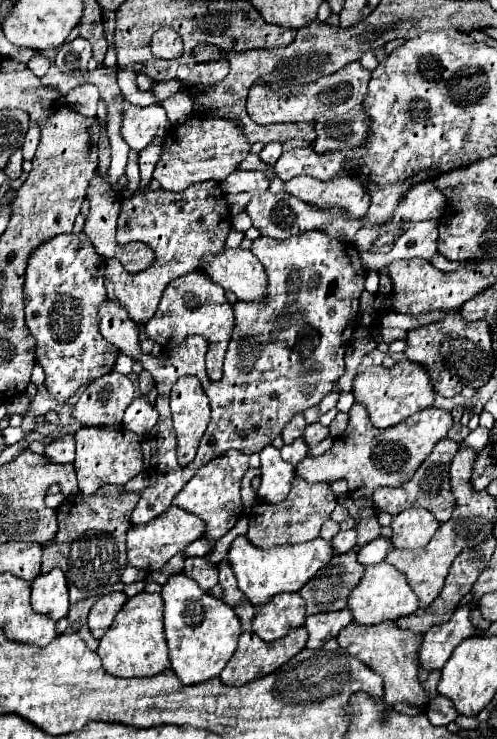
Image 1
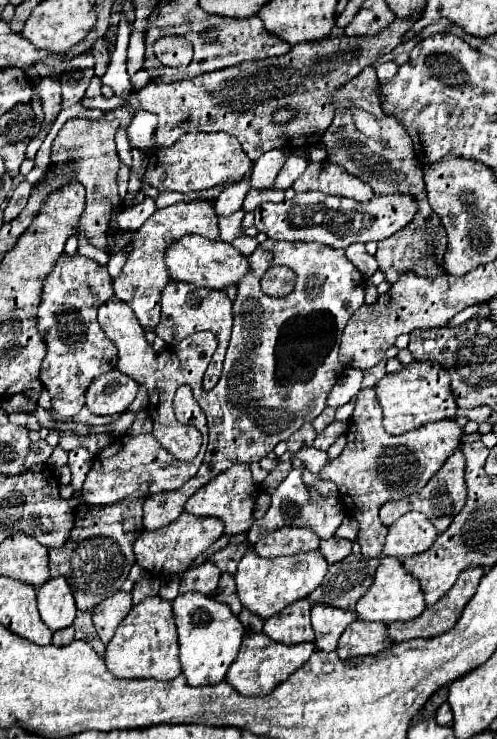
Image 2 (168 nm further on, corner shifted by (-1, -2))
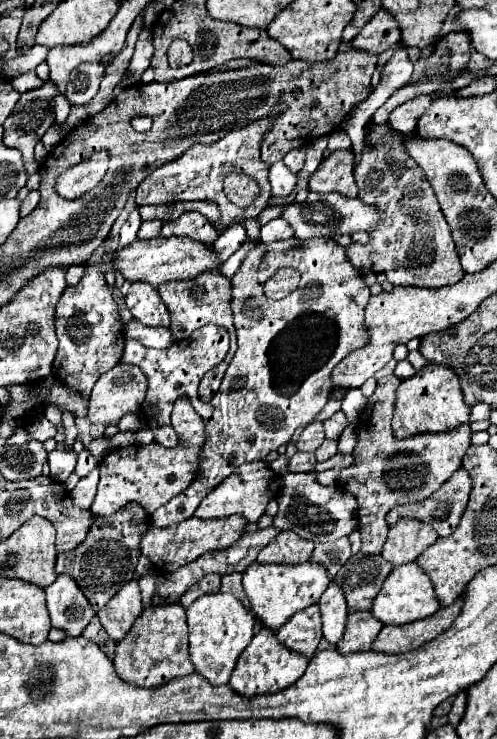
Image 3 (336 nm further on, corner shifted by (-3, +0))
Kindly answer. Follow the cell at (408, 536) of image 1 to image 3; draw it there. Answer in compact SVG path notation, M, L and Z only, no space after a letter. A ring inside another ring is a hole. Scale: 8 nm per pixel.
M404 518L390 526L382 556L394 566L414 562L436 540L438 534L430 524L416 518Z

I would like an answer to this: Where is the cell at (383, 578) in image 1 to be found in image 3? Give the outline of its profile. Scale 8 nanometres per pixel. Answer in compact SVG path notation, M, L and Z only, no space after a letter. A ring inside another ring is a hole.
M410 562L392 568L392 574L388 574L388 578L384 580L384 586L380 588L380 594L376 596L376 602L372 604L370 612L384 624L406 624L418 618L426 618L438 608L440 604L436 600L430 578L424 574L424 570L420 570L416 562Z

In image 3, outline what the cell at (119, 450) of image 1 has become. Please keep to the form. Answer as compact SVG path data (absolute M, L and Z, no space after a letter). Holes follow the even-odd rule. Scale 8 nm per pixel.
M186 397L178 398L173 405L172 426L176 428L176 434L180 438L188 438L188 442L182 442L176 448L164 448L158 442L152 444L132 444L130 448L112 450L104 456L100 462L100 484L98 494L90 506L90 512L94 516L110 516L128 502L138 502L144 506L148 514L152 514L158 506L166 504L172 496L180 494L184 488L192 484L192 480L198 474L200 454L204 446L205 423L193 409ZM188 418L190 418L190 434L188 434ZM106 472L106 474L104 474ZM110 480L110 482L102 482Z

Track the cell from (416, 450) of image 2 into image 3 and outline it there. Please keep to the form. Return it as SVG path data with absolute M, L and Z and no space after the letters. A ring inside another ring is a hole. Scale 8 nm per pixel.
M384 376L378 380L374 394L358 420L358 442L352 452L352 466L340 470L338 484L348 490L358 502L358 530L362 534L362 552L380 554L388 526L386 514L398 504L422 502L434 494L442 482L446 482L462 464L462 458L470 446L470 426L456 426L444 434L414 434L412 438L396 438L390 428L390 416L386 416L386 390L396 390L398 376Z

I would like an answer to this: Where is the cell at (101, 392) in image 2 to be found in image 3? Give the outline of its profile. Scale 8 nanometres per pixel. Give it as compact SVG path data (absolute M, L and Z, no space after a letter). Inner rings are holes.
M116 364L100 376L88 400L88 420L94 424L116 424L126 412L140 410L146 396L146 376L138 366Z

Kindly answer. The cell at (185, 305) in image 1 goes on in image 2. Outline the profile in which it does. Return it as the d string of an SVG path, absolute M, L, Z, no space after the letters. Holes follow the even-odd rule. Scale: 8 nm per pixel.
M168 282L166 288L162 290L162 320L156 328L156 334L168 344L176 344L182 338L190 336L192 332L200 332L200 330L210 330L218 336L218 350L210 362L210 370L208 374L214 376L206 376L206 382L202 382L204 390L212 390L218 380L220 380L220 372L222 372L222 362L224 362L224 354L230 342L230 332L232 332L232 300L226 296L224 290L210 290L210 288L198 288L194 284L188 282Z

